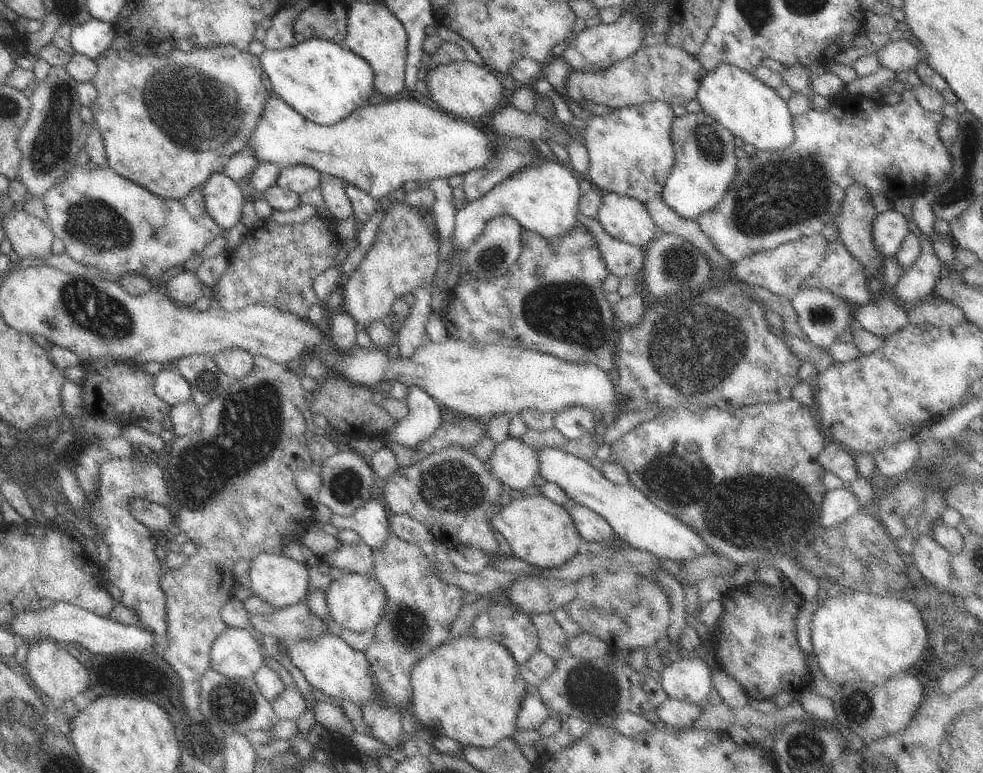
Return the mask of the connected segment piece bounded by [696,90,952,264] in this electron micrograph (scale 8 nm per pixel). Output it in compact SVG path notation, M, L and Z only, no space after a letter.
M913 91L902 92L900 102L891 105L876 100L858 100L864 107L853 112L837 104L827 111L808 110L802 116L793 117L796 140L788 148L802 148L801 160L784 158L784 150L776 152L756 151L754 156L747 155L737 162L738 172L728 192L718 206L702 213L696 222L702 232L710 238L712 246L726 256L732 263L740 262L752 254L774 250L782 244L794 242L801 238L820 233L828 223L833 223L840 214L840 206L844 202L846 190L852 184L860 184L868 190L870 196L879 192L890 200L900 197L917 198L930 190L937 188L949 176L952 170L951 153L944 148L938 129L944 120L943 113L928 112L916 100Z

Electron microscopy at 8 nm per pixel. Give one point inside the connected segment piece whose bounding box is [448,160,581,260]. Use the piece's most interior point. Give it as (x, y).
(544, 198)

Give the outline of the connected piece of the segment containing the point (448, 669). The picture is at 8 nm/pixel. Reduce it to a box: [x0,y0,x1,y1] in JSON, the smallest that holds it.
[411,634,528,748]

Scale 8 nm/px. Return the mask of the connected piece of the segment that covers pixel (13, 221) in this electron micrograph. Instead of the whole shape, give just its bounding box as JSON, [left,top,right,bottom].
[2,208,55,258]

